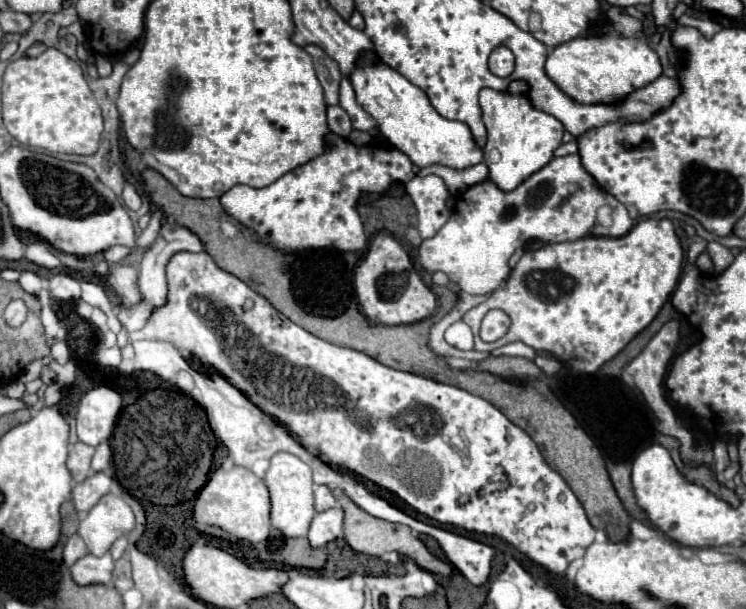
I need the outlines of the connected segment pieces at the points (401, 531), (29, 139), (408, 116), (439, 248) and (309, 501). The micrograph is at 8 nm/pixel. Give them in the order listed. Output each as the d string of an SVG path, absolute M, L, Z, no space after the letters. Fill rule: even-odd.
M333 489L333 495L335 495L335 499L339 501L339 505L341 505L343 511L345 511L343 529L345 529L345 541L349 543L351 549L355 549L355 551L359 551L359 553L365 553L365 555L373 555L373 557L379 557L379 555L383 555L383 553L387 553L387 551L397 551L399 555L407 555L407 557L415 559L415 563L417 563L421 569L425 569L425 571L429 571L429 573L433 573L433 575L441 575L441 577L449 577L449 575L451 575L451 565L445 563L445 561L441 561L441 559L437 559L437 557L433 557L433 555L427 551L427 547L425 547L417 537L413 537L413 533L411 533L409 527L397 525L397 523L389 523L389 521L383 521L383 519L377 519L377 517L365 513L361 507L357 507L357 505L355 505L343 491L339 491L339 489Z
M55 47L35 59L15 59L3 75L3 123L21 145L41 147L53 153L93 155L103 133L101 109L83 77L81 65Z
M365 51L362 56L361 63L349 75L349 81L353 85L357 103L377 121L379 131L393 147L409 155L417 167L441 163L453 169L467 169L483 161L483 151L475 145L473 135L465 123L441 117L425 91L409 83L387 63L379 61L373 51Z
M567 155L567 157L553 157L553 159L551 159L551 161L549 161L549 163L547 163L547 165L543 167L543 169L539 169L539 171L537 171L537 173L533 173L533 175L531 175L529 179L525 179L525 181L523 181L523 183L521 183L521 185L519 185L519 187L517 187L515 191L509 191L509 193L505 193L505 191L499 191L499 189L497 189L497 187L495 187L495 185L493 185L493 183L489 181L489 179L487 179L487 181L483 181L483 183L477 183L477 185L469 187L469 189L467 189L467 191L465 191L463 195L459 195L459 197L457 197L457 201L455 201L455 209L453 209L453 215L451 215L451 219L449 219L449 221L447 221L447 223L445 223L445 225L443 225L443 227L441 227L441 229L437 231L437 235L435 235L435 237L431 237L431 239L425 239L425 241L421 243L421 247L419 247L419 251L417 251L417 261L419 261L419 265L421 265L423 269L427 269L427 271L443 271L443 273L447 273L447 275L449 275L449 279L451 279L453 283L457 283L457 285L459 285L459 287L461 287L461 289L463 289L465 293L471 293L471 295L487 295L487 293L493 293L493 291L495 291L495 289L497 289L497 287L499 287L499 285L501 285L501 283L505 281L505 277L509 275L509 271L511 271L511 269L509 269L507 261L509 261L509 257L511 257L511 255L515 253L515 249L523 247L523 243L527 243L527 241L531 241L531 239L539 239L539 241L545 241L545 243L561 243L561 241L575 241L575 239L581 239L581 237L585 237L585 235L605 235L605 237L621 237L621 235L625 235L625 233L627 233L627 231L629 231L631 227L633 227L633 221L631 221L631 217L629 217L629 213L627 213L625 205L623 205L623 203L619 203L619 201L617 201L617 199L615 199L613 195L609 195L607 191L603 191L603 189L601 189L601 187L599 187L599 185L595 183L595 179L593 179L593 177L591 177L591 175L589 175L589 173L587 173L587 171L585 171L583 167L581 167L581 159L579 159L579 155ZM601 205L609 205L609 207L613 209L613 212L612 210L607 210L609 213L603 213L602 215L601 209L599 209Z
M277 453L271 457L271 465L265 473L265 485L271 497L271 525L285 537L305 537L315 515L315 483L313 469L291 453Z

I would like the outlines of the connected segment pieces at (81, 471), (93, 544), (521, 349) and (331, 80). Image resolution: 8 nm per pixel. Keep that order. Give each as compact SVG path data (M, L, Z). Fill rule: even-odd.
M75 443L71 447L69 459L67 459L67 469L69 469L75 483L81 483L83 479L87 479L93 473L93 469L89 465L93 453L95 453L95 449L85 443Z
M105 495L79 523L79 535L85 541L89 553L103 555L109 551L115 539L129 533L135 527L135 515L131 507L117 495Z
M509 343L505 347L499 347L495 351L491 351L491 355L495 357L501 357L501 355L507 355L507 357L525 357L525 359L535 359L537 357L537 351L525 343Z
M309 45L307 51L311 53L311 57L315 61L315 73L317 73L317 79L321 81L321 85L323 85L325 103L337 105L339 103L339 83L343 79L339 65L331 57L327 57L327 53L317 45Z

